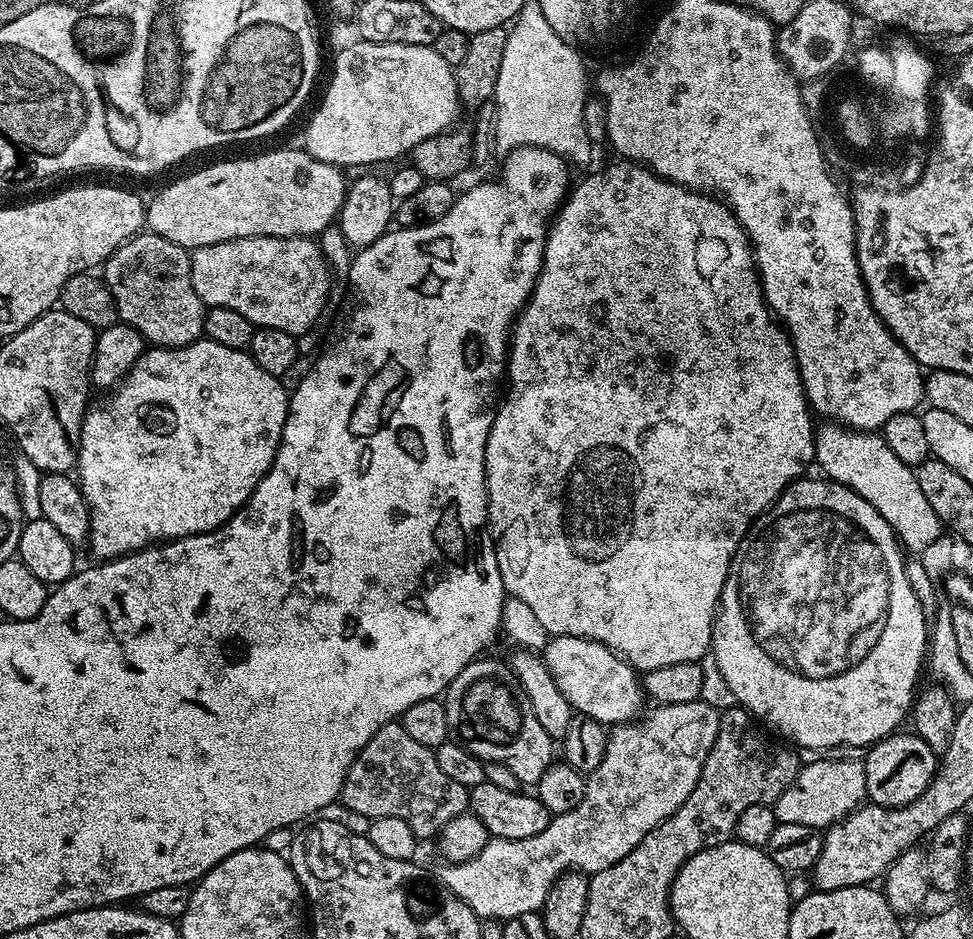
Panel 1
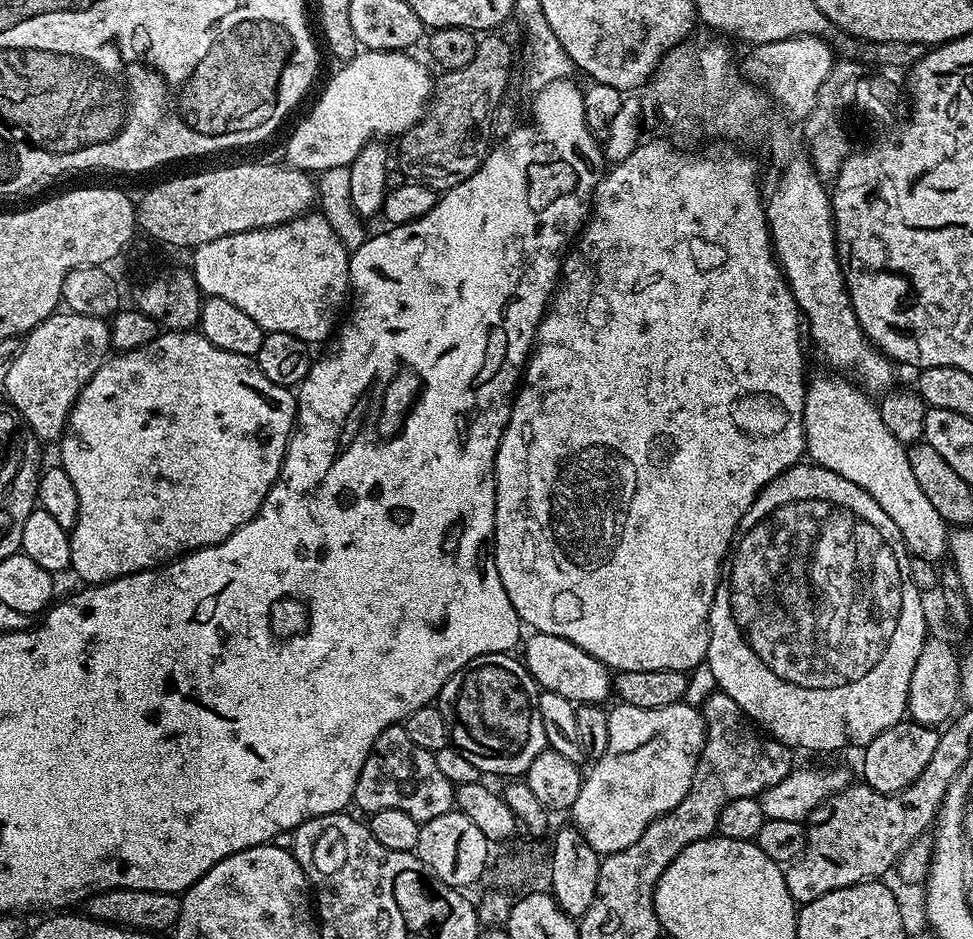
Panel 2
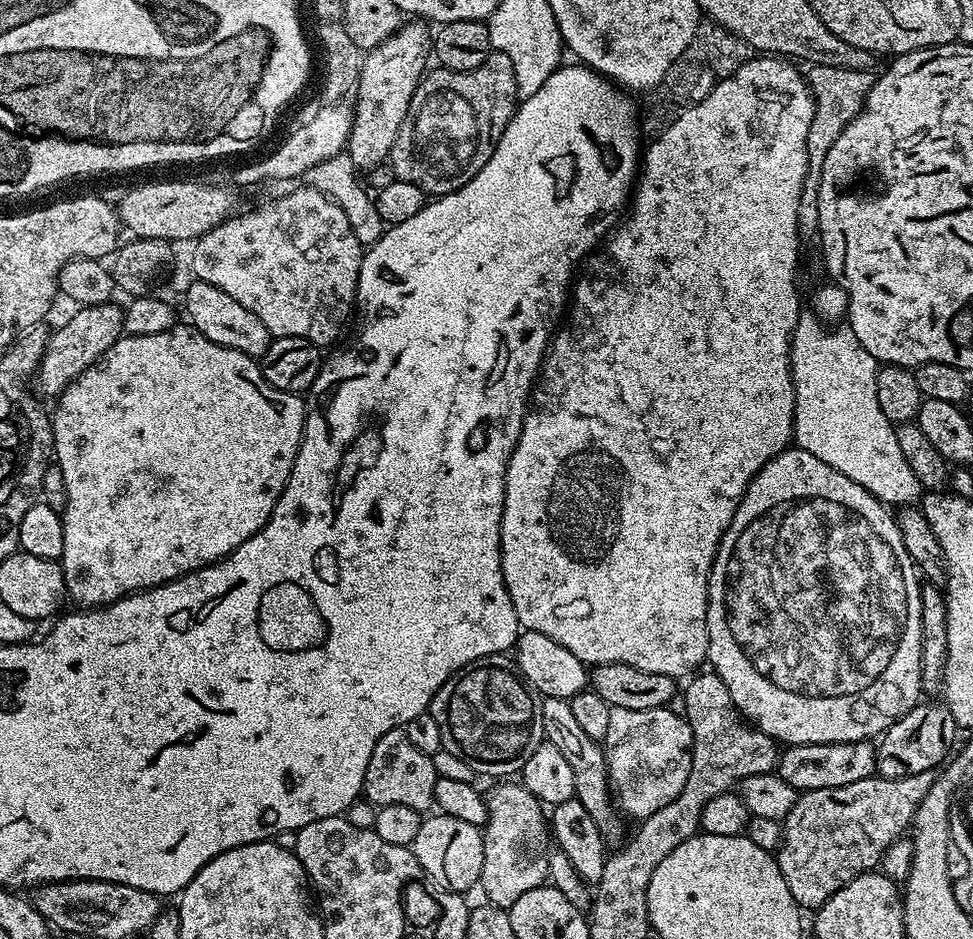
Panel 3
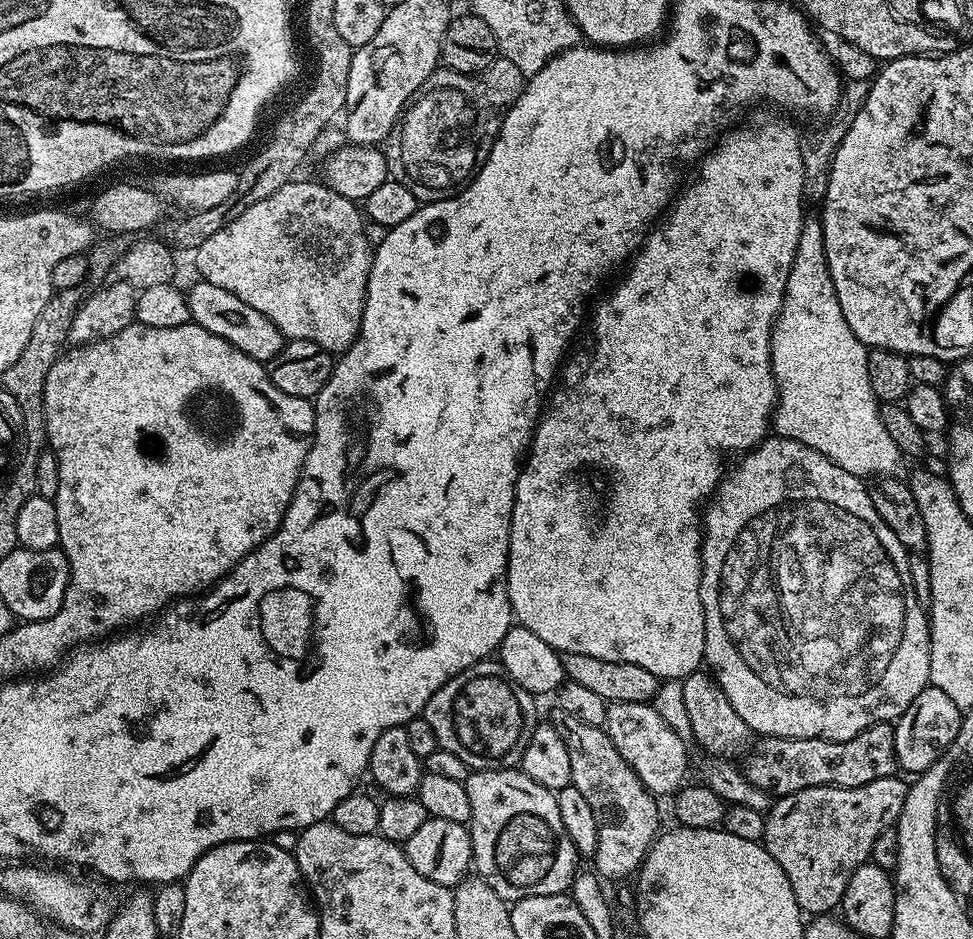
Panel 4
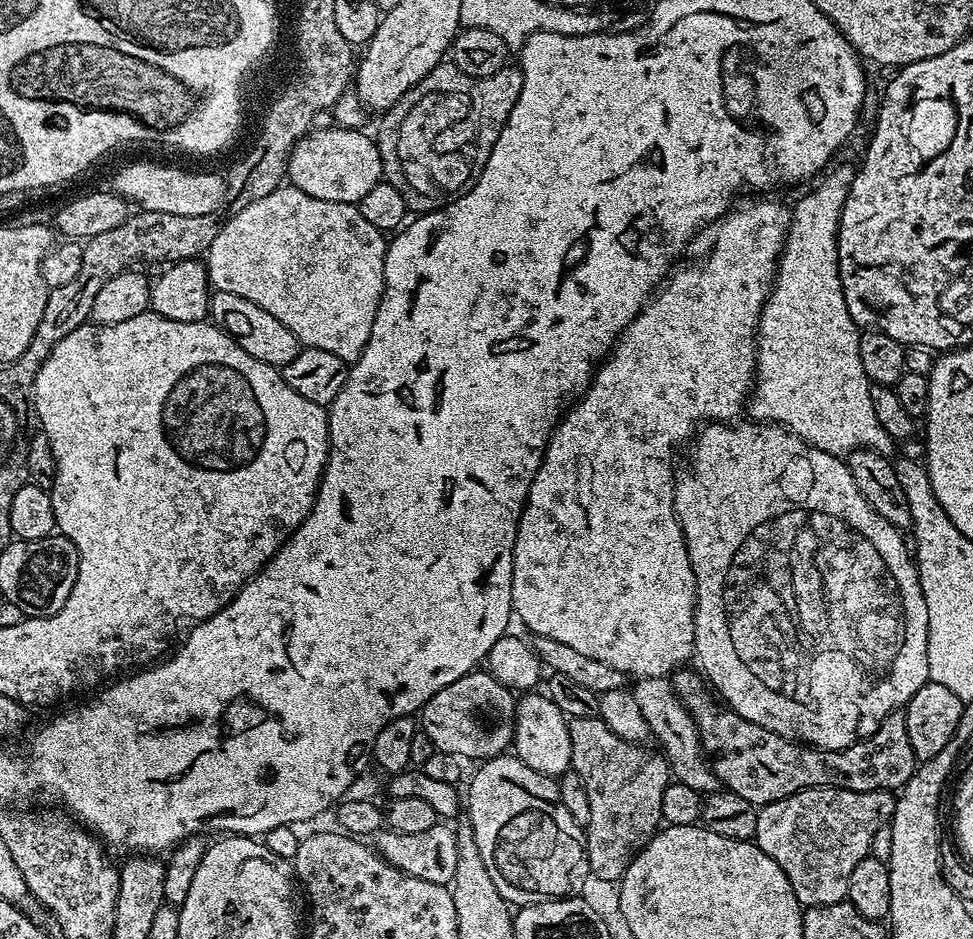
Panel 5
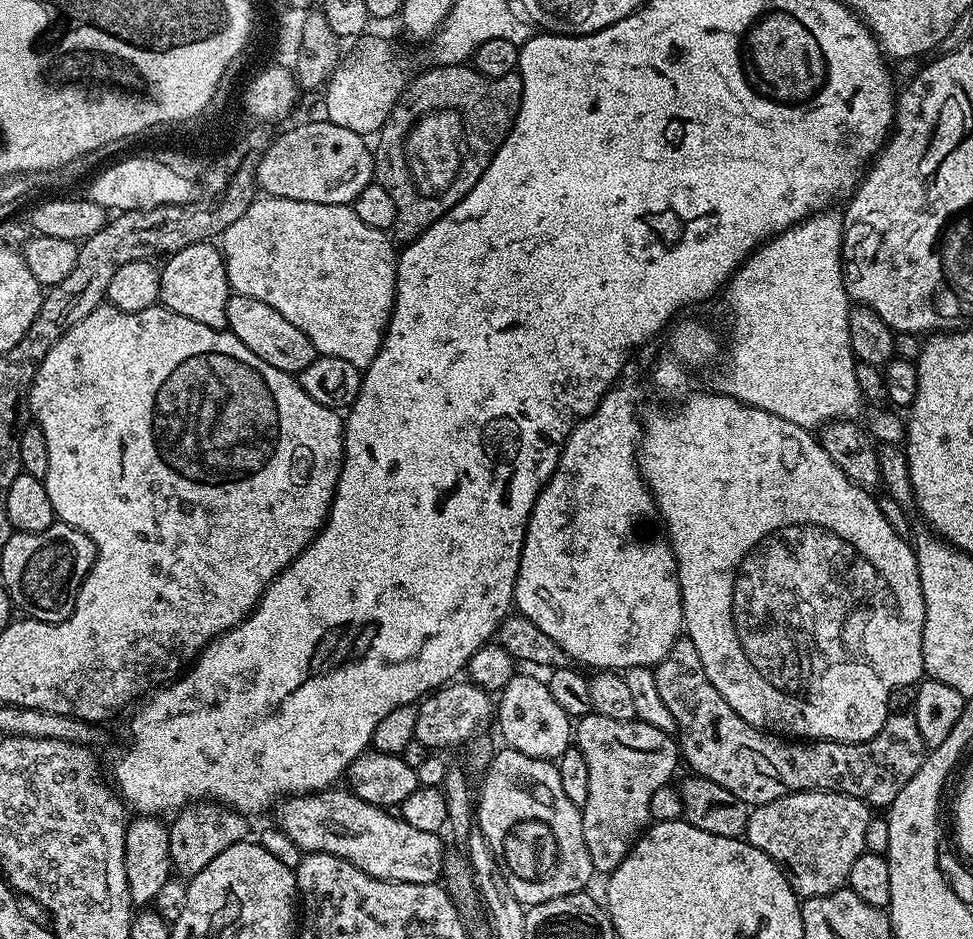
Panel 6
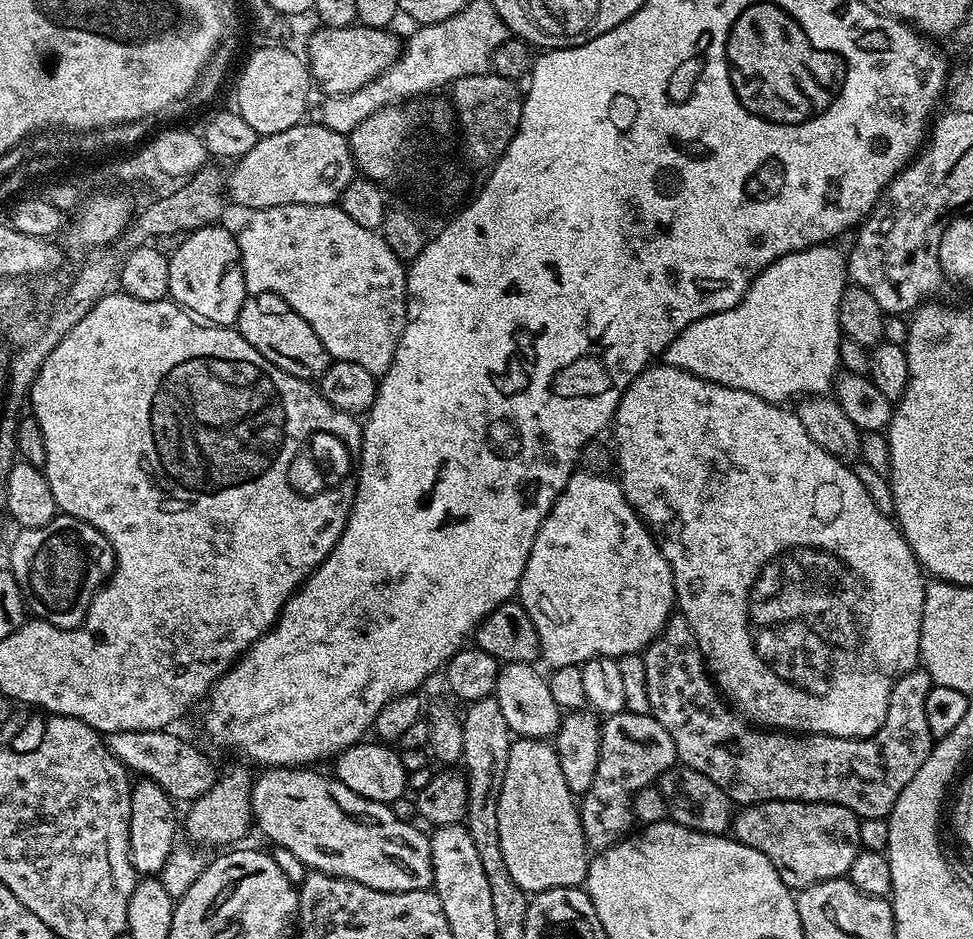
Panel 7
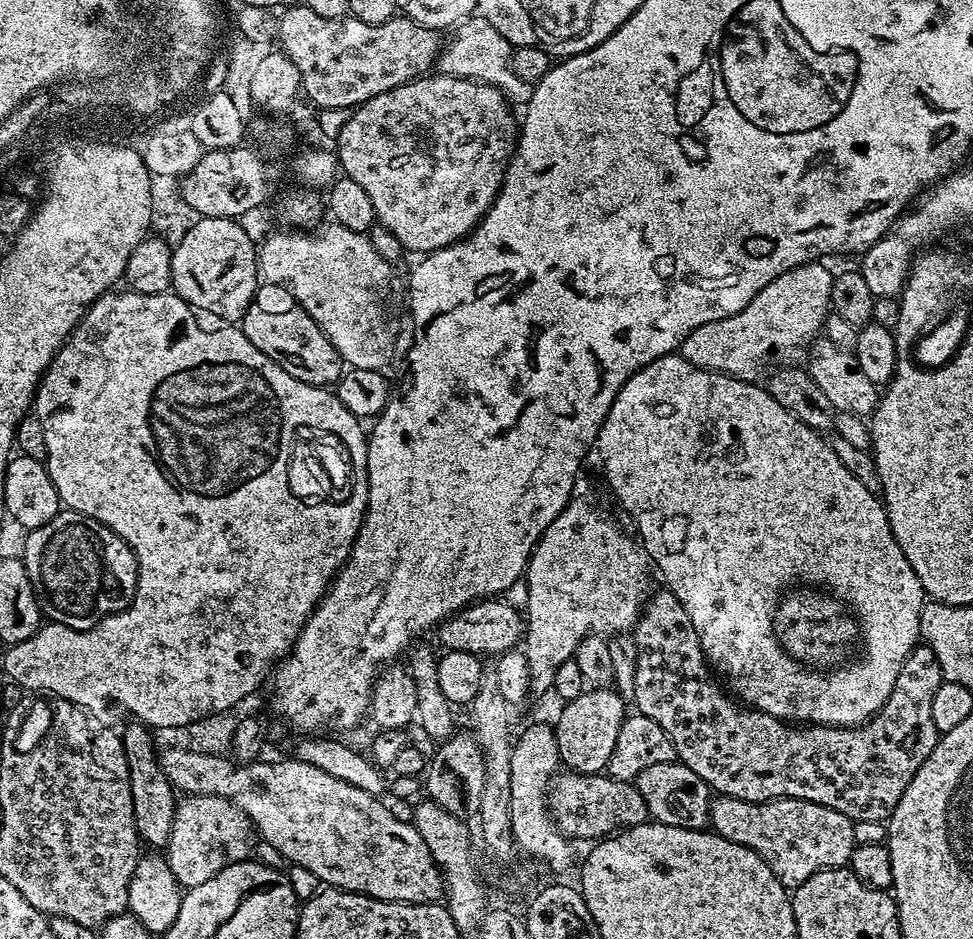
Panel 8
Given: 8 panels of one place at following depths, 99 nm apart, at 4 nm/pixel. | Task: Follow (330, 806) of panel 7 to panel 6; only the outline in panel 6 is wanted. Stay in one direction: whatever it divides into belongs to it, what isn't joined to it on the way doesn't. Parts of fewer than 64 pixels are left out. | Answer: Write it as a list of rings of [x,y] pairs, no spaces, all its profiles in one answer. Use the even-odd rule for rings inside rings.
[[[333,786],[323,792],[292,794],[279,801],[280,821],[278,821],[278,827],[297,844],[301,853],[325,852],[326,854],[334,854],[338,858],[346,858],[346,862],[358,866],[358,870],[379,880],[435,884],[441,879],[441,837],[437,833],[414,830],[414,826],[410,826],[399,815],[383,808],[376,808],[373,804],[362,802],[358,797],[353,796],[351,791],[339,792],[338,789],[339,787]]]

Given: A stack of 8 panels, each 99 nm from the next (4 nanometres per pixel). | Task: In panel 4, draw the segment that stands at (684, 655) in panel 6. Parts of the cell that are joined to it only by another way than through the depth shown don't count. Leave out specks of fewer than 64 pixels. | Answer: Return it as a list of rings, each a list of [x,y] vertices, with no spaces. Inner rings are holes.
[[[885,722],[870,726],[849,740],[787,740],[781,736],[765,736],[757,739],[747,753],[742,771],[754,786],[766,790],[773,798],[789,796],[807,788],[866,786],[866,782],[897,775],[895,733],[895,727]]]

